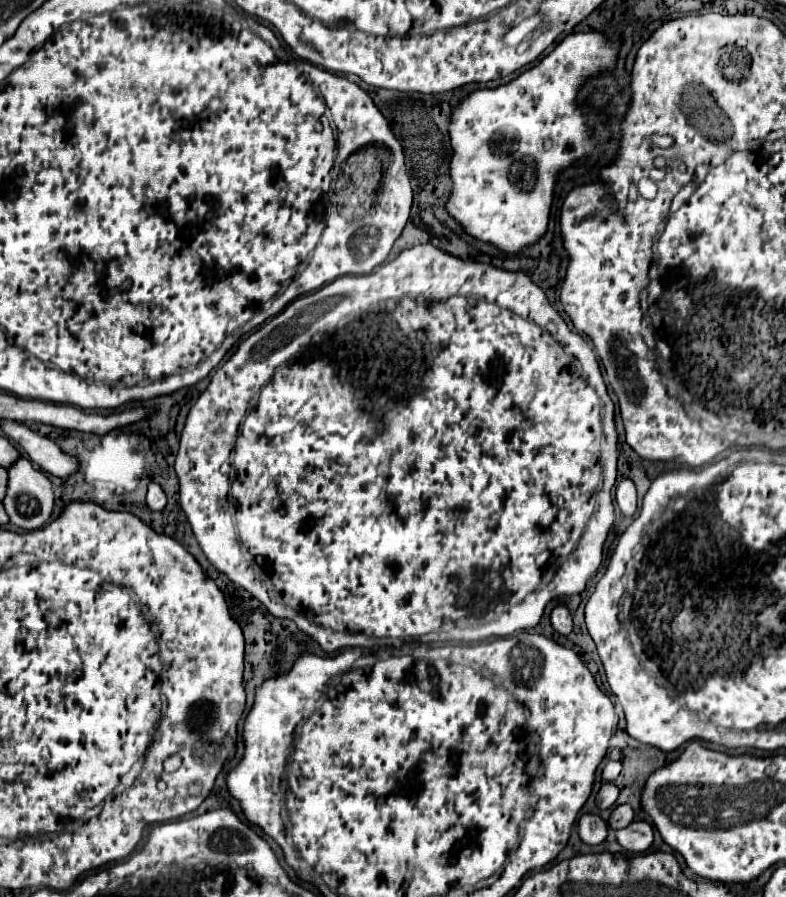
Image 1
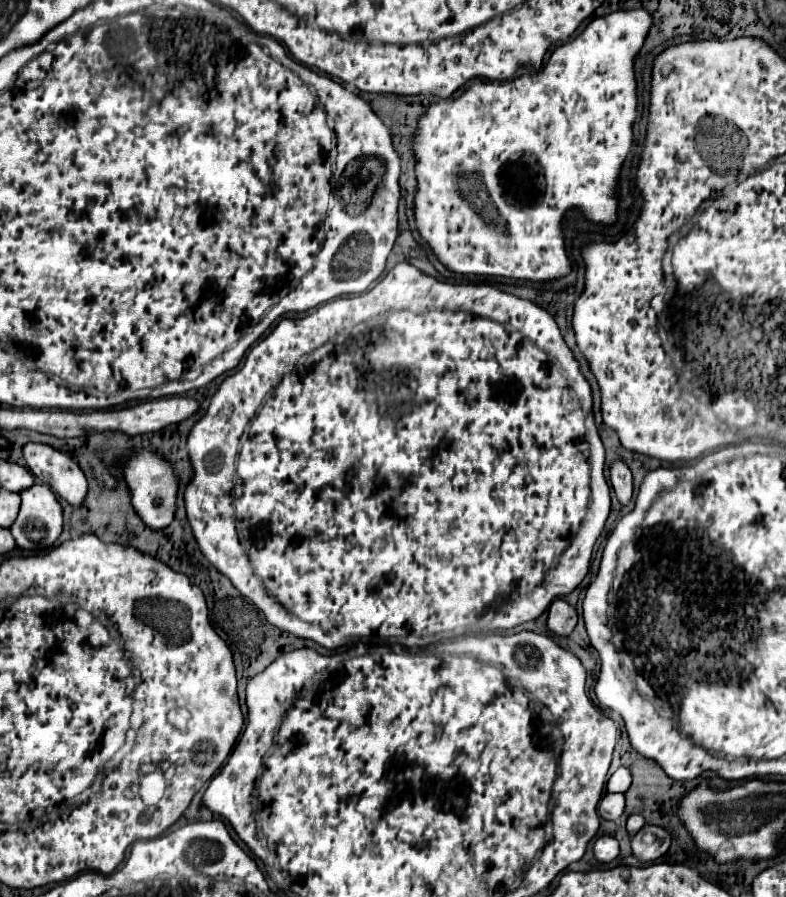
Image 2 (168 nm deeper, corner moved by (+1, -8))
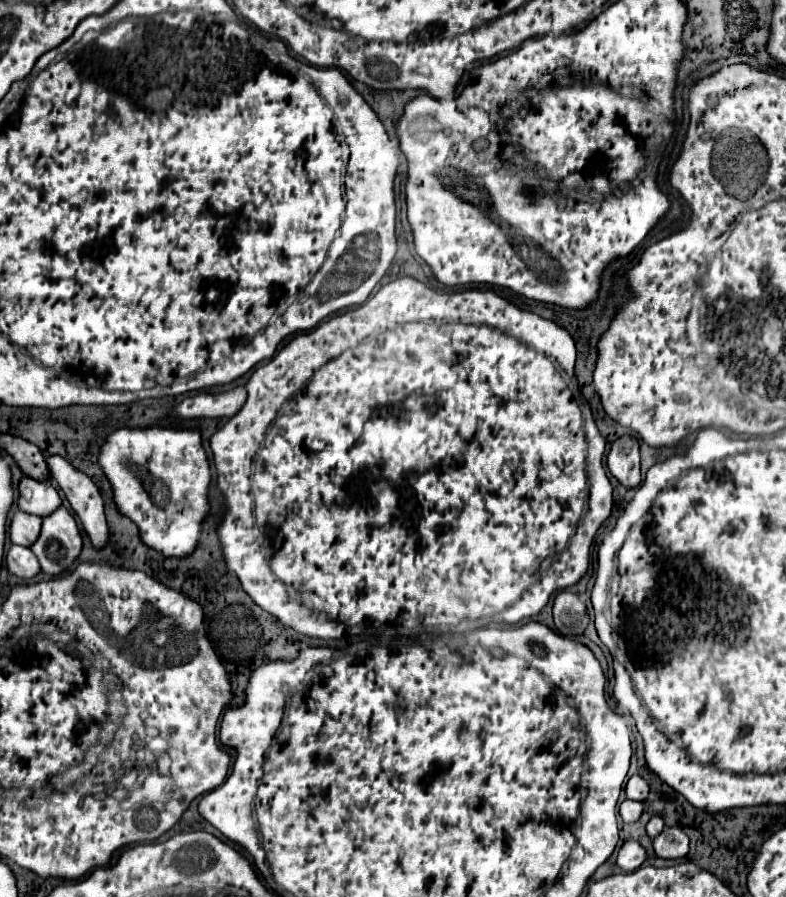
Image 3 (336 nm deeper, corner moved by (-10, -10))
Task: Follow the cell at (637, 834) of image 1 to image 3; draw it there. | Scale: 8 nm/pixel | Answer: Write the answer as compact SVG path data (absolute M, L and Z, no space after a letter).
M664 827L654 839L654 851L662 859L680 859L688 855L688 837L680 827Z

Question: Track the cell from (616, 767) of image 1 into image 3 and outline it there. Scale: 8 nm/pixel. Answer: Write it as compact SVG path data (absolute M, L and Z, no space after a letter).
M632 775L626 783L626 797L634 801L646 801L648 797L648 783L640 775Z

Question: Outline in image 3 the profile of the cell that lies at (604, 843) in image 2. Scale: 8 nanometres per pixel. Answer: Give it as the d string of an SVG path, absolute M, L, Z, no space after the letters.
M626 841L618 851L616 863L624 871L636 871L644 863L644 859L646 859L644 847L640 843L636 843L636 841Z

